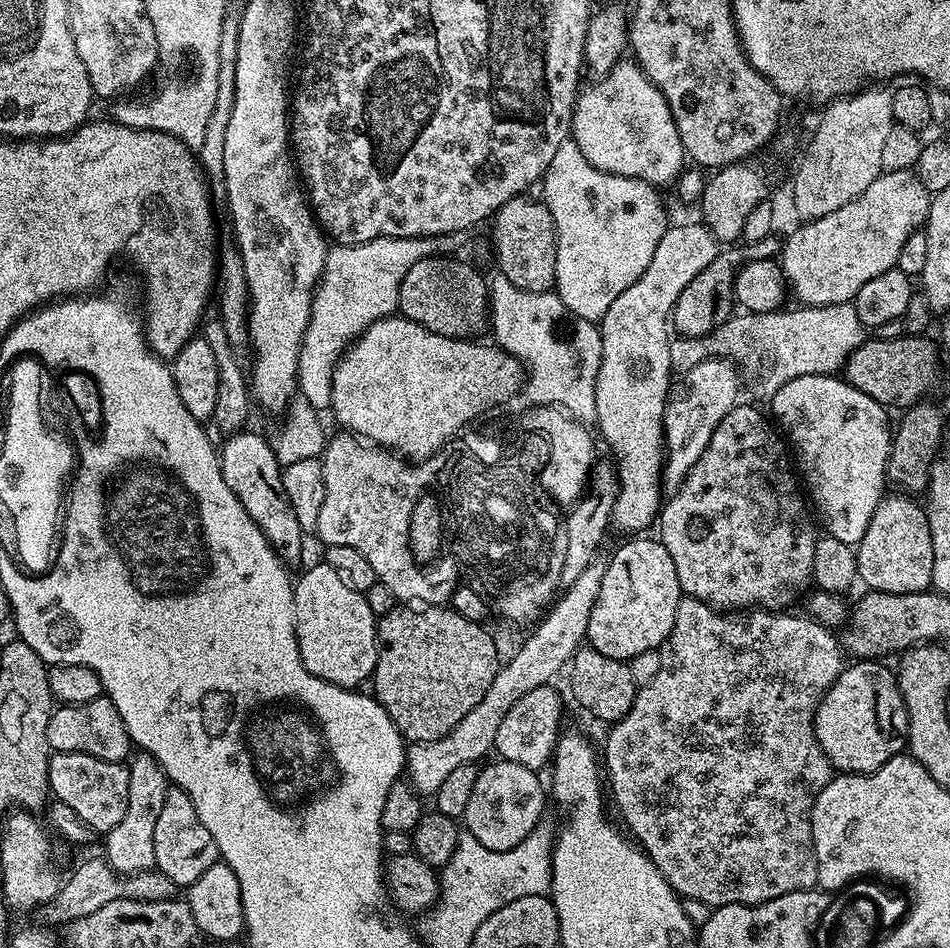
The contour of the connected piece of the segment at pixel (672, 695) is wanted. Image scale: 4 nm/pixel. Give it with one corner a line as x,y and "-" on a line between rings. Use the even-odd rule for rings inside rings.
681,598
678,614
674,614
674,626
659,649
662,670
658,670
654,682
639,685
630,710
609,727
612,729
608,732
604,752
602,748
602,766
606,771
611,799
612,796
616,799
616,806
628,823
627,831
634,837
635,843
644,849
677,894
689,900
706,902
712,909
727,904
761,904
782,894
817,887
812,807
818,794
831,782
834,769
816,737
816,711
830,686
834,686
844,671
846,656
839,639
831,636
833,633
827,627
807,615
788,614
784,610
744,610
739,614
725,614
700,600

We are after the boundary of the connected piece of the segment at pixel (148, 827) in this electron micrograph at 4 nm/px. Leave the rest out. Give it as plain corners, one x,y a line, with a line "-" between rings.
147,754
136,755
131,757
127,765
130,794
126,794
126,814
122,822
118,822
118,826
114,826
114,830
110,830
103,837
103,855
109,866
122,877
133,876
137,872
147,872
156,868
154,826
158,823
160,811
166,802
166,794
170,787
167,774
154,757

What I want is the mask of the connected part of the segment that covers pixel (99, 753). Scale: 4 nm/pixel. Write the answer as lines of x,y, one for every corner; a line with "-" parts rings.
102,694
90,702
65,704
57,707
48,720
48,747
52,752
81,752
82,754
90,754
94,758
102,758
119,764
129,759
134,745
126,730
126,722
122,722
122,714
118,714
114,702

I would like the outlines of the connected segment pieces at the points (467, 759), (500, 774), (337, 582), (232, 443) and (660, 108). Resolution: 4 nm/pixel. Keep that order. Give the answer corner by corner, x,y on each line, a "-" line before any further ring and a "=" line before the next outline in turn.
600,562
586,566
586,570
578,574
578,582
567,585
563,589
564,593
561,591
555,597
550,611
543,617
545,620
541,619
535,625
537,628
525,638
524,645
513,654
509,664
508,661
501,663
494,682
490,682
490,690
482,694
482,702
478,702
478,706
474,706
474,710
470,710
470,714
466,714
466,718
462,718
462,722
458,722
450,734
437,740
413,743
407,749
406,776
417,792
434,794
442,782
452,779
458,766
475,765
476,760
480,759
483,761
483,756
495,749
498,726
502,726
502,718
510,714
510,706
514,706
518,698
530,694
530,690
538,690
538,686
543,684
552,684
563,668
565,671
572,655
585,643
590,612
594,610
594,602
598,602
598,590
602,590
604,567
=
497,759
495,763
485,763
485,768
475,773
471,781
470,803
464,811
462,824
471,836
482,842
482,846
491,852
501,852
518,846
541,823
546,788
540,785
536,777
539,775
533,769
509,760
=
317,562
295,581
294,618
296,641
302,662
310,674
339,688
355,689
376,670
376,625
378,617
370,610
363,592
350,590
329,564
=
252,431
233,432
225,439
228,441
224,448
222,444
218,452
222,478
226,478
226,486
230,486
238,502
246,506
246,514
254,518
280,559
291,562
299,558
306,533
298,526
298,518
294,518
294,506
290,506
290,498
286,498
286,486
282,486
282,466
271,443
=
624,58
616,64
607,76
601,76
595,82
583,89
576,97
576,109
572,115
571,139
576,141
582,154
592,166
598,170
606,170
619,176
633,176
644,180
647,184
663,186
677,179
685,171
686,157
682,138
678,138
678,126
670,114
670,106
666,98
650,82
650,78
640,69
635,59

